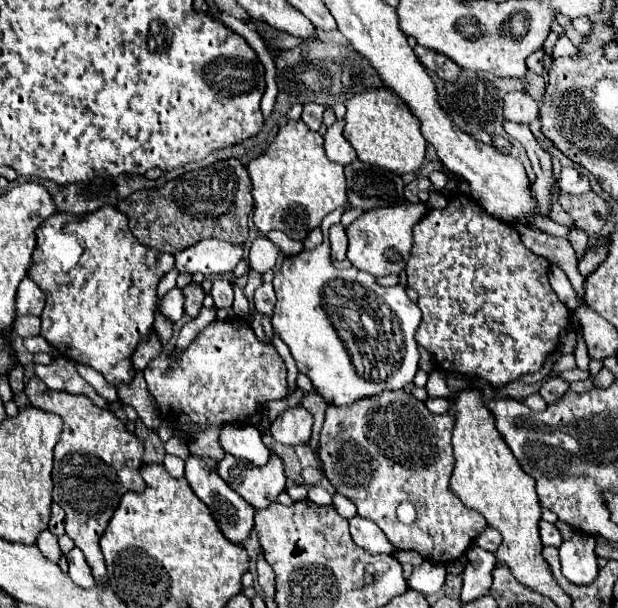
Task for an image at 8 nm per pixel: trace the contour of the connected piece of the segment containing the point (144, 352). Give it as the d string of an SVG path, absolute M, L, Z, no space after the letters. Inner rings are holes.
M151 333L151 337L149 337L147 341L141 341L141 343L139 343L137 351L135 351L133 357L131 357L131 365L133 365L133 369L141 371L141 369L147 367L147 363L149 363L151 359L155 359L155 357L159 357L159 355L161 355L161 345L159 345L155 333Z

